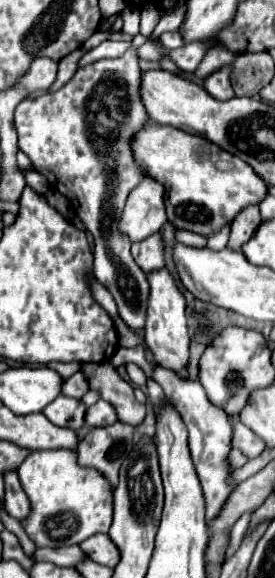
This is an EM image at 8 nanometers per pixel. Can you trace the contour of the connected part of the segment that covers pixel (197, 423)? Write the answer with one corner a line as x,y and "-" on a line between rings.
136,346
136,348
118,348
116,354
110,358
112,366
118,368
126,362
134,362
138,364
144,374
158,382
162,388
164,388
164,394
168,396
168,400
172,402
172,406
180,412
180,418
184,420
186,424
186,430
188,430
188,446
190,446
190,454
192,454
192,462
196,466
196,472
198,472
198,478
200,478
200,484
202,484
202,490
204,490
204,498
206,498
206,526
208,526
208,540
212,536
212,520
218,516
218,512
222,512
228,496
234,492
236,484
230,484
230,476
232,476
232,468
228,464
228,454
232,450
232,422
230,422
230,416
216,408
200,382
196,380
182,380
178,374
174,374
172,370
166,370
162,366
154,366
152,368
152,362
146,360
146,354
144,354
144,346

